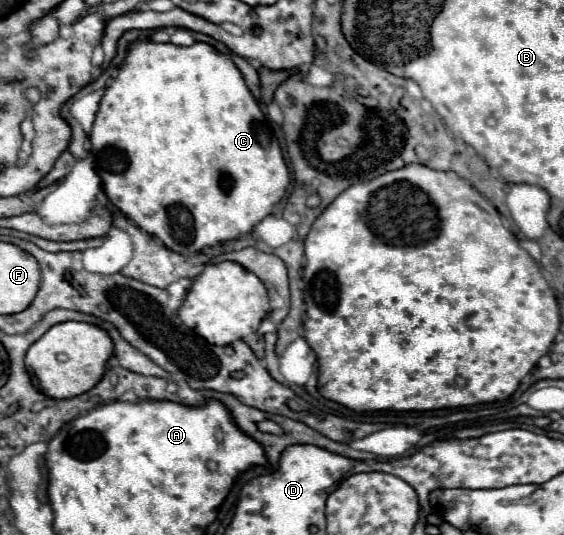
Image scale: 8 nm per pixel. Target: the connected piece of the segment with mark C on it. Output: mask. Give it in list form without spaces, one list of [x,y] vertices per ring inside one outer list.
[[[135,41],[127,51],[125,65],[121,67],[117,79],[105,89],[89,141],[91,141],[91,155],[95,159],[95,169],[103,181],[103,191],[109,197],[109,201],[117,209],[121,209],[131,221],[135,221],[137,227],[151,233],[153,237],[159,237],[167,245],[167,249],[175,249],[175,253],[183,253],[183,255],[191,255],[191,253],[201,251],[203,247],[211,247],[211,245],[247,235],[283,199],[285,189],[291,181],[289,169],[281,155],[279,141],[277,141],[277,137],[273,137],[271,127],[267,127],[265,117],[263,117],[257,101],[253,99],[251,91],[247,89],[239,69],[227,55],[215,51],[207,43],[195,43],[191,47],[177,47],[171,43]]]

